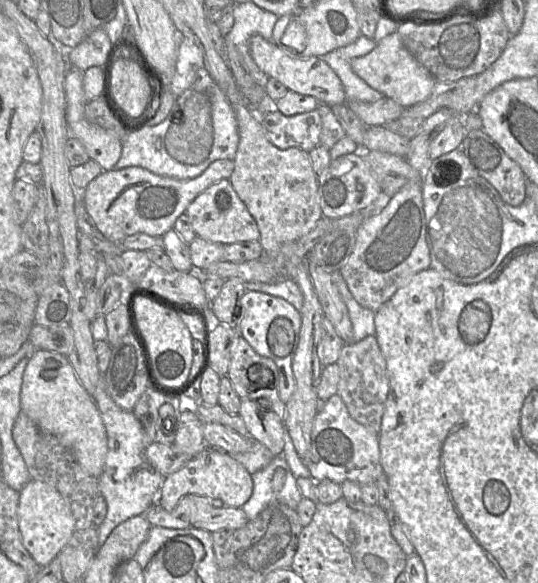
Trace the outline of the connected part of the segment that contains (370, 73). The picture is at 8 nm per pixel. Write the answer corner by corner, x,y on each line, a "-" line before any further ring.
397,33
382,38
367,55
352,59
351,67
370,87
404,108
423,102
436,87
433,77
405,47

